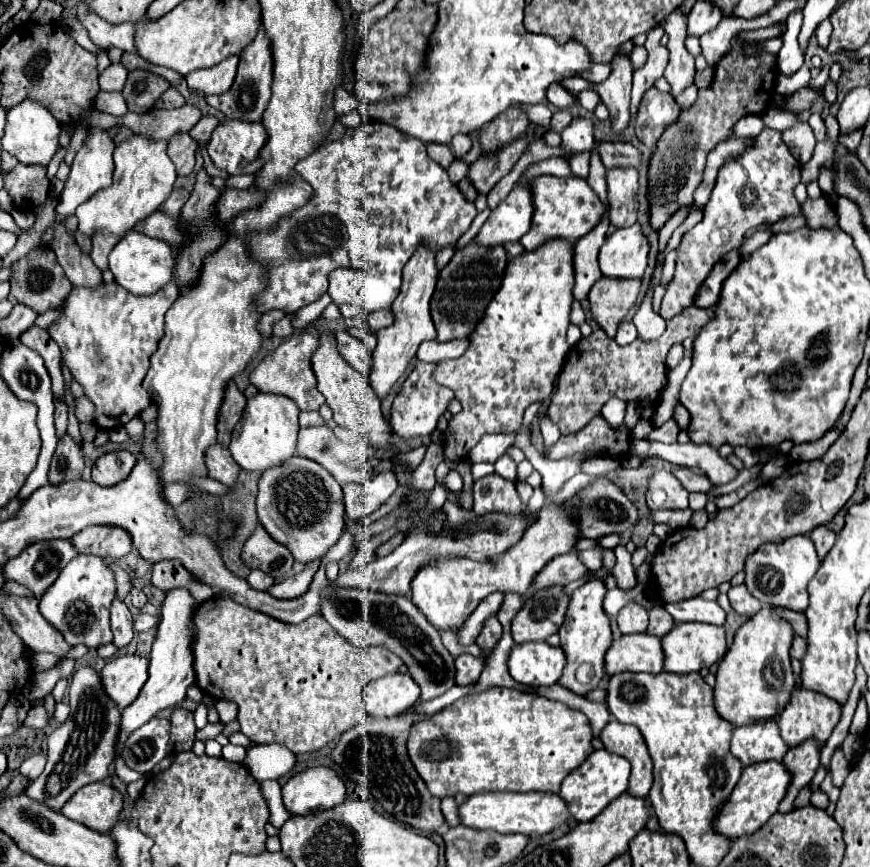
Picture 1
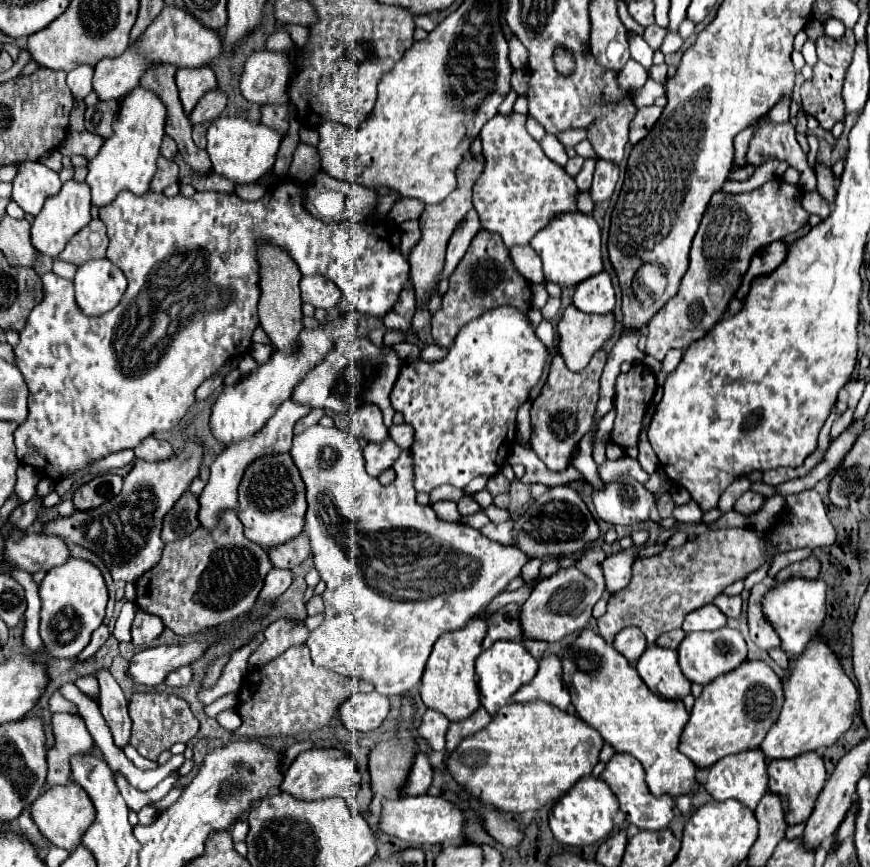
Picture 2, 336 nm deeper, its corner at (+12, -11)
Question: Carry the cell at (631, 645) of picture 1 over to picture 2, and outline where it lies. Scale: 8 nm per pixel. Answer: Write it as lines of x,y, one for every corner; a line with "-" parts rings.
649,645
635,665
645,685
665,699
683,699
691,693
691,683
679,669
677,653
673,649
661,649

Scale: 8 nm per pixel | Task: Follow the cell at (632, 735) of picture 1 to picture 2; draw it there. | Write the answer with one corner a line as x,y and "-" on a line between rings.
615,753
609,763
605,765
605,771
601,775
601,779
613,789
613,793
617,795
619,803
621,803
621,811
625,813
625,819
645,831
657,831
663,829
671,823
671,819
675,817
673,813
673,799
669,799
669,795
663,795
661,799
649,795
647,783
645,783
645,773
641,763
629,755
629,753

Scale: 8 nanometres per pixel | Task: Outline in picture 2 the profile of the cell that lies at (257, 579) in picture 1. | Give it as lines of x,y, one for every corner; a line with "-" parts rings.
271,569
265,585
259,593
259,601
273,601
277,599
283,591
287,591
287,587
291,585
291,571
287,569

